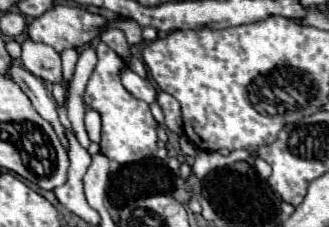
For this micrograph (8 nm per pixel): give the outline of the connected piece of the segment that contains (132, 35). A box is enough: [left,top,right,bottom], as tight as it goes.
[117,20,143,44]

